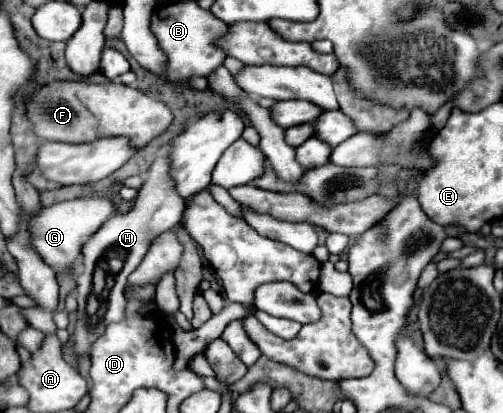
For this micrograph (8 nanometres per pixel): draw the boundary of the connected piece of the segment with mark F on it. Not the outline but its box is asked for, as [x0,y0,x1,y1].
[28,82,172,148]

